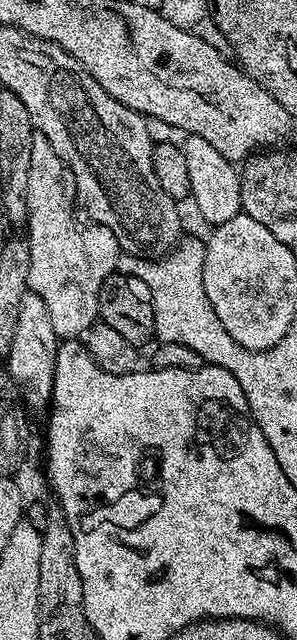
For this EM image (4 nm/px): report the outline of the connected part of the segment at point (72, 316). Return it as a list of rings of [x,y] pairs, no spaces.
[[[33,132],[30,143],[30,179],[26,183],[26,203],[28,204],[26,236],[30,247],[28,288],[38,295],[38,299],[42,299],[42,303],[46,303],[46,311],[50,311],[50,323],[57,338],[79,338],[98,320],[102,283],[110,274],[117,272],[116,261],[122,252],[120,238],[105,225],[95,223],[80,225],[79,219],[76,218],[76,209],[78,213],[76,176],[68,170],[66,163],[62,163],[54,147],[50,147],[46,135],[38,132]]]

